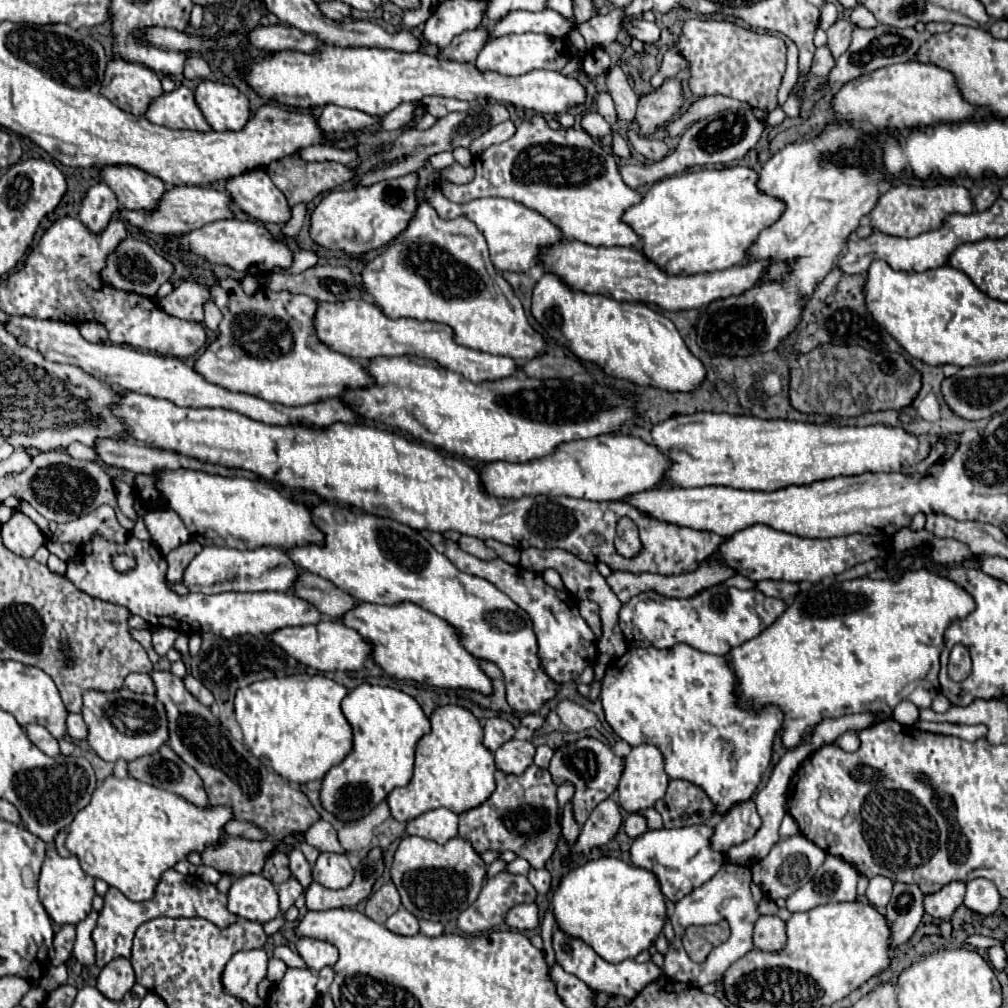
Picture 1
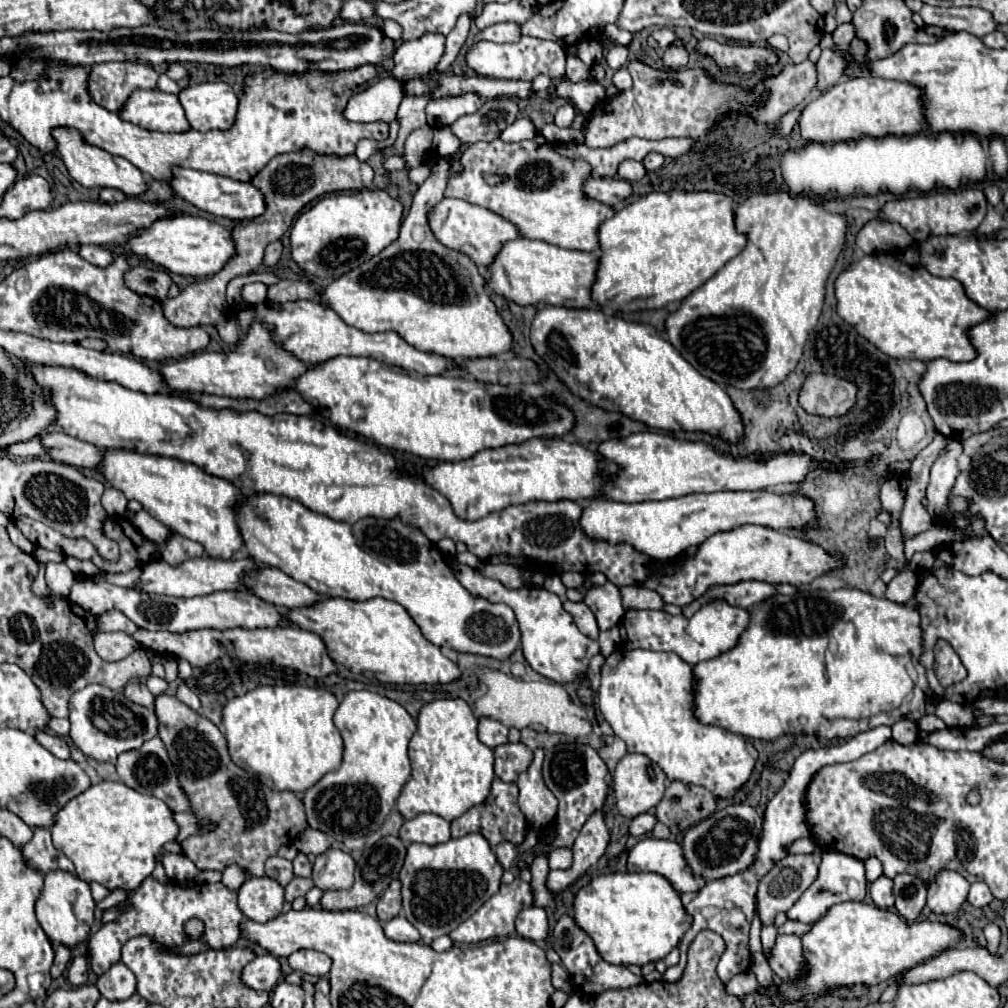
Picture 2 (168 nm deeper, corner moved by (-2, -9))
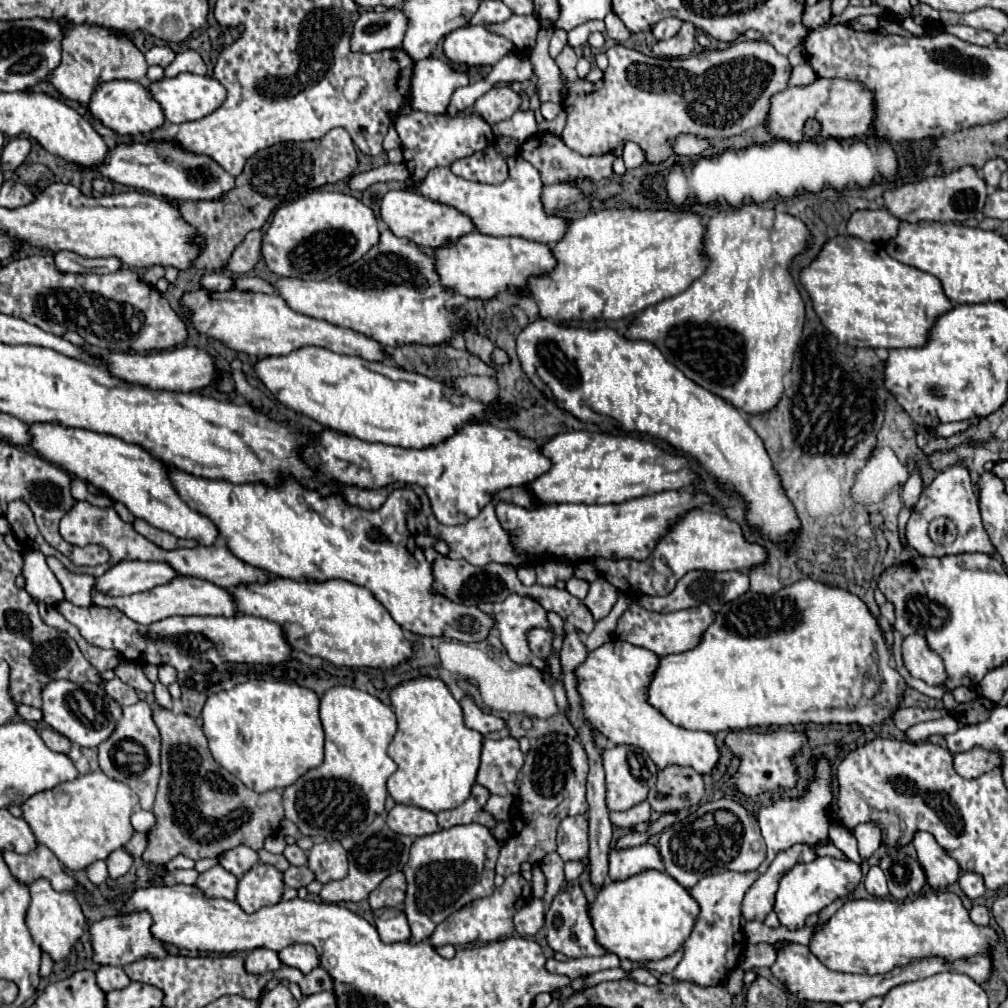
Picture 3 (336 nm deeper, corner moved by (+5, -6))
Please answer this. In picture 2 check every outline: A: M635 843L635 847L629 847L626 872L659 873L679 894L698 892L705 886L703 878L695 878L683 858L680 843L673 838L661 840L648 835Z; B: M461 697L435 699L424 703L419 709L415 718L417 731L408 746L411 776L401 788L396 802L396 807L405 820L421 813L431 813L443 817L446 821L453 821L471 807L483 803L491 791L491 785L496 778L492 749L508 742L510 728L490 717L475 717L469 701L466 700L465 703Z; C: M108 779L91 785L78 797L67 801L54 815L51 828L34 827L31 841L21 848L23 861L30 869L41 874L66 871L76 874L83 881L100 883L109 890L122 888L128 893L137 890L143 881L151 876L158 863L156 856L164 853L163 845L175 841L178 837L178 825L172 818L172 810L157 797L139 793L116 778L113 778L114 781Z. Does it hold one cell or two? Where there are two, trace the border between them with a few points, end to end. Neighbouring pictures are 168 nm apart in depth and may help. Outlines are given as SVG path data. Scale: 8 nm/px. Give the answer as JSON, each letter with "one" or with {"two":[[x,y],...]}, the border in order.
{"A":"one","B":{"two":[[478,717],[476,725],[477,737],[491,750]]},"C":{"two":[[50,828],[52,844],[72,863],[76,873]]}}

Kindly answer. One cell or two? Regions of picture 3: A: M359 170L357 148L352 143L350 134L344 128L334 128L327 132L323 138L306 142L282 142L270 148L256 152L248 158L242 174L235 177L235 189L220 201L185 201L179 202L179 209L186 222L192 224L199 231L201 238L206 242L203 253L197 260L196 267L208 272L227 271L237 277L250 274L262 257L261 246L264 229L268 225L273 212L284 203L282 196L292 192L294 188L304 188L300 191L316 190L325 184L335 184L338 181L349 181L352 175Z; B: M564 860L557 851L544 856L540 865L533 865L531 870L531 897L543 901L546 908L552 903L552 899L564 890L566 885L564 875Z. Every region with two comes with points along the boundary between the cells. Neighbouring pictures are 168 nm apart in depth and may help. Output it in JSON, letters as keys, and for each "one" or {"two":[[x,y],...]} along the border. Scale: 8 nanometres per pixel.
{"A":{"two":[[263,230],[261,228],[252,229],[245,236],[231,253],[226,267],[227,270]]},"B":{"two":[[539,865],[545,877],[545,891],[542,900]]}}

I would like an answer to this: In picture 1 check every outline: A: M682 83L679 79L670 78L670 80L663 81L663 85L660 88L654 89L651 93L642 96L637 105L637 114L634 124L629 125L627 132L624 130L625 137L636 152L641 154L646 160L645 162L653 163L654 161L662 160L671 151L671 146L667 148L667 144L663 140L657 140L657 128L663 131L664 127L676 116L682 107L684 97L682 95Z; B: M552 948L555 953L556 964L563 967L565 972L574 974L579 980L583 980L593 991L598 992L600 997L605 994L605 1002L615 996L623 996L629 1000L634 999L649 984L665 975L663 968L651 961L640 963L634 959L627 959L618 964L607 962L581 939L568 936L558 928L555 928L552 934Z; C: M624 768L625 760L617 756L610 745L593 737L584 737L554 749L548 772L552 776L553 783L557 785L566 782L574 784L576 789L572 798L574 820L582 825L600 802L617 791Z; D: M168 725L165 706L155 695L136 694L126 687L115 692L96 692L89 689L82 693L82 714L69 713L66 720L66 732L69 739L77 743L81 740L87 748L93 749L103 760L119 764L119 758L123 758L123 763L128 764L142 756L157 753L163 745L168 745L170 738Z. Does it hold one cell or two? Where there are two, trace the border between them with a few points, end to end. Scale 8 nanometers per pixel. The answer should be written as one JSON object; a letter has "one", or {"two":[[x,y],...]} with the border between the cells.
{"A":{"two":[[636,125],[637,130],[642,134],[646,136],[655,135]]},"B":"one","C":"one","D":{"two":[[82,714],[88,732],[85,742]]}}

